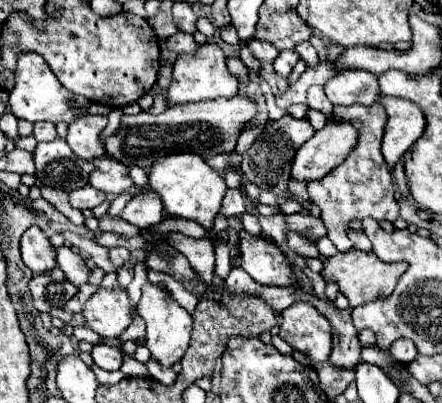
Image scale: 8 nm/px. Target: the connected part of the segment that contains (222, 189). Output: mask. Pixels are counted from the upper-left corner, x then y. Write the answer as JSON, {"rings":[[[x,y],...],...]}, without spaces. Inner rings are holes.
{"rings":[[[168,154],[164,158],[158,158],[148,172],[148,186],[156,194],[160,194],[170,216],[194,220],[204,228],[212,228],[214,218],[220,210],[220,202],[228,190],[224,180],[198,154]]]}

